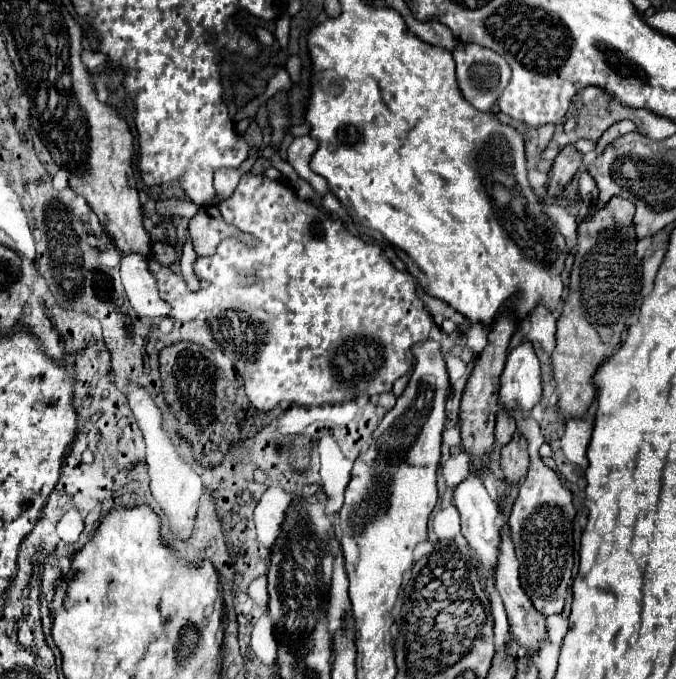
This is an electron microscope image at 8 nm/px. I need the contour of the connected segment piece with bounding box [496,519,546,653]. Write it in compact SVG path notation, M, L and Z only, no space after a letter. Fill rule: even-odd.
M508 519L502 521L500 527L500 549L498 549L498 563L496 563L496 589L504 601L508 619L510 619L510 635L518 641L518 645L526 647L528 653L534 653L538 649L538 643L542 639L546 639L546 631L544 631L544 615L538 613L538 609L534 609L532 601L528 599L528 595L522 591L520 585L520 577L518 577L518 559L514 553L514 543L510 537L510 527L508 527Z

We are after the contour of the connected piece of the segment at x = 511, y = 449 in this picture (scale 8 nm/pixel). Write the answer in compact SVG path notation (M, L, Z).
M514 433L512 441L502 447L502 471L508 481L518 481L528 471L528 443L522 433Z

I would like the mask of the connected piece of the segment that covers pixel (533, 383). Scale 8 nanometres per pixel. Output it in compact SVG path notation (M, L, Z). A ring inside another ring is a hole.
M530 341L516 345L506 359L500 375L500 401L506 411L530 411L542 395L540 361Z

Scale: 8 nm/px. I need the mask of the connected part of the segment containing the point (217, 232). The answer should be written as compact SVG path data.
M202 207L192 219L190 219L190 235L194 243L194 251L198 255L214 255L214 249L220 245L222 239L238 237L244 245L254 245L254 237L244 235L236 227L224 223L220 211L216 207Z

